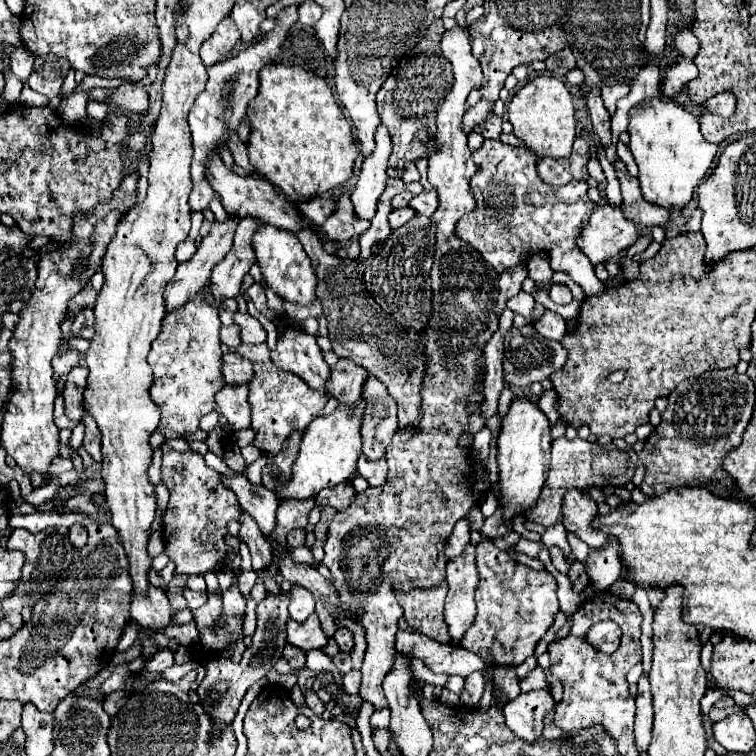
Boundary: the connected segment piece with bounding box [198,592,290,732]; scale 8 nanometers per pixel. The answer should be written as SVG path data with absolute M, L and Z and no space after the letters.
M268 592L266 598L258 604L256 614L258 614L258 624L256 624L256 632L252 636L252 644L246 648L246 652L242 654L242 658L238 662L226 660L226 656L212 656L206 662L206 676L198 686L198 694L202 698L204 708L208 708L210 716L214 718L216 732L220 726L230 724L234 720L234 714L236 714L246 690L256 680L264 678L266 672L272 670L272 666L276 664L276 660L286 644L286 620L290 618L288 616L288 598Z

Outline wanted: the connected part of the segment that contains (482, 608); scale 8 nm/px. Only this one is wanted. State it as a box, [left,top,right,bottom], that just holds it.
[460,540,558,666]

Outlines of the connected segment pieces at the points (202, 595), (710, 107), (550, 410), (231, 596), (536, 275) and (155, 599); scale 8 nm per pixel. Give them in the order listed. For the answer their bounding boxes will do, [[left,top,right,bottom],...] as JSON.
[[184,590,208,610],[702,92,736,118],[538,389,560,424],[222,582,246,616],[526,252,554,284],[130,586,174,630]]

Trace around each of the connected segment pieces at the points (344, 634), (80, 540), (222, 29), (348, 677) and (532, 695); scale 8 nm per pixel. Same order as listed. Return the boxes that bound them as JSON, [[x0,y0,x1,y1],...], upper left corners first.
[[334,628,354,652],[70,524,88,548],[200,18,240,68],[342,670,360,694],[504,690,554,744]]

